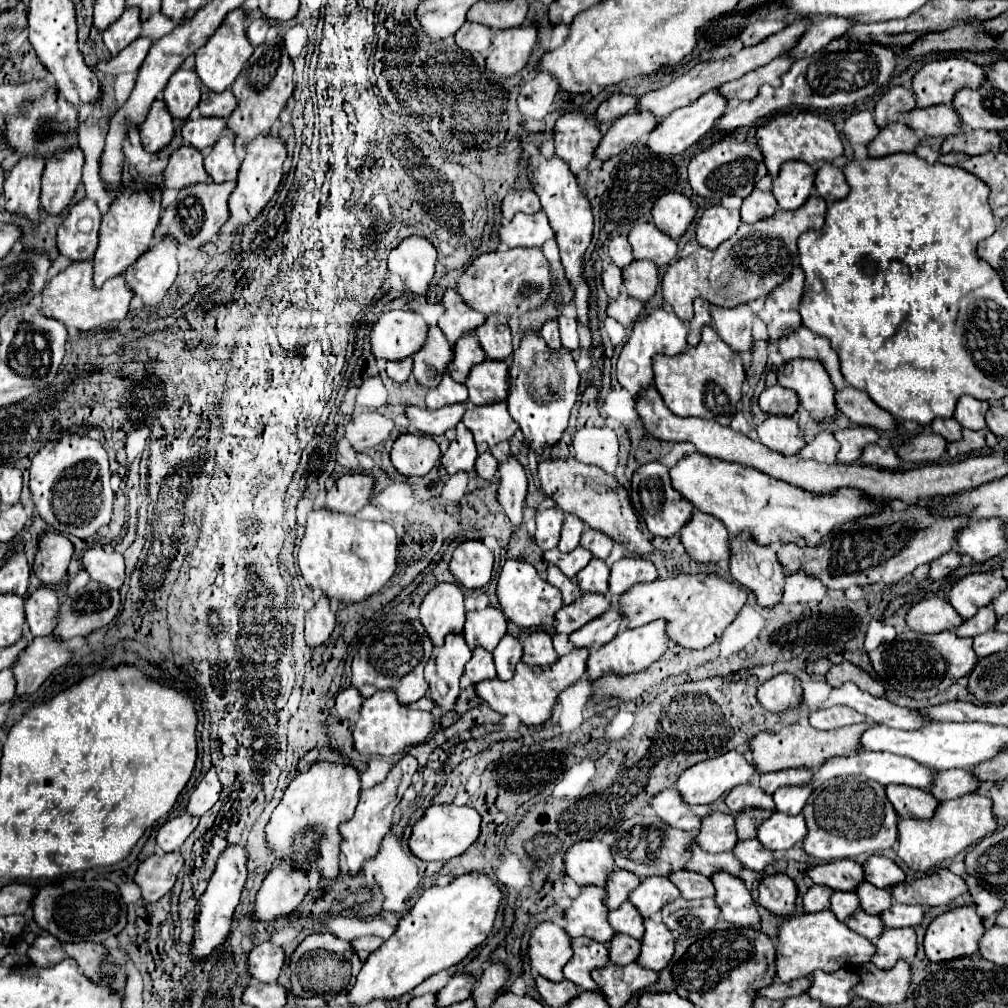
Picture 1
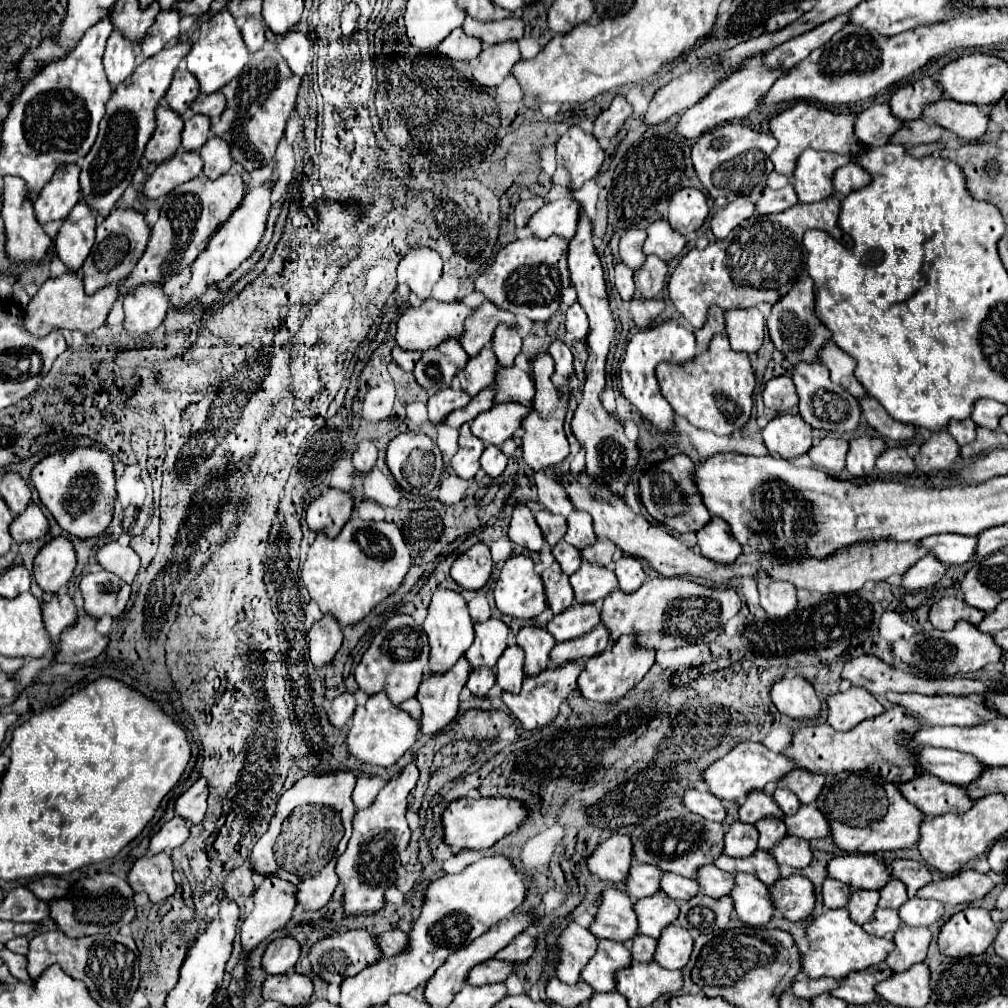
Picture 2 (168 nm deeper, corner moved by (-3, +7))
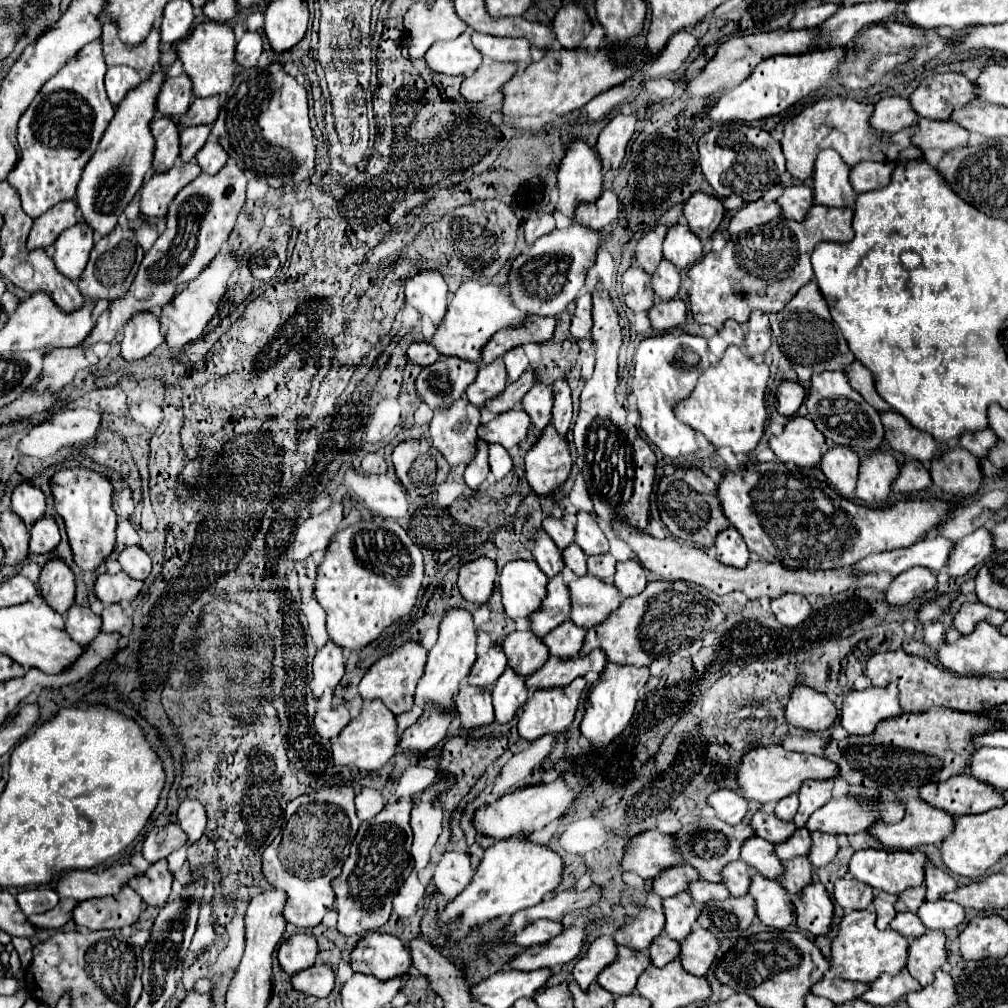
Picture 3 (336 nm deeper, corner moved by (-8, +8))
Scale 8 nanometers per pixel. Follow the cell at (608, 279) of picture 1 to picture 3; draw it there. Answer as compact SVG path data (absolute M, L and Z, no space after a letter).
M630 266L622 274L622 292L626 306L634 312L646 312L652 306L654 290L650 286L650 276L644 274L644 270Z

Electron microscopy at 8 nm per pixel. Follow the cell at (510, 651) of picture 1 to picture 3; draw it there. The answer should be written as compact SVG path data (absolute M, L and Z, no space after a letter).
M506 668L492 688L492 698L494 698L496 722L506 724L514 718L518 706L522 706L528 700L528 686L520 674Z

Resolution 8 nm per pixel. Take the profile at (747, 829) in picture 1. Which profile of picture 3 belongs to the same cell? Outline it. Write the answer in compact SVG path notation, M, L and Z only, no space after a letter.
M798 828L788 840L774 844L776 856L780 860L788 860L788 858L796 858L796 856L806 856L810 850L810 832L806 828Z

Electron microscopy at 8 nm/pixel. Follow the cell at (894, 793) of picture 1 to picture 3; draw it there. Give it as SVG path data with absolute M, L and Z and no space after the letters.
M958 774L944 782L924 784L918 790L918 796L930 806L940 808L952 816L980 814L1004 806L1004 798L992 786L968 774Z

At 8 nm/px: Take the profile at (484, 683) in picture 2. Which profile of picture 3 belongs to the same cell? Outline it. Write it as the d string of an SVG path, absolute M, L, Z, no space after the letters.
M464 684L456 696L456 708L462 720L462 730L488 726L494 722L492 686Z

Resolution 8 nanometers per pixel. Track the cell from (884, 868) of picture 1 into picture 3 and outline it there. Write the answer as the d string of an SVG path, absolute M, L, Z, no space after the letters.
M926 864L924 884L926 884L926 900L938 900L940 894L954 890L958 882L948 872L944 872L932 864Z

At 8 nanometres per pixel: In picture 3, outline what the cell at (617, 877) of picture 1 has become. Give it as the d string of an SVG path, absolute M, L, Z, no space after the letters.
M680 864L680 866L672 866L668 870L662 870L656 880L652 880L652 892L658 894L660 898L668 898L672 894L684 892L688 888L688 882L698 880L700 876L696 874L696 870L692 870L692 866L688 864Z

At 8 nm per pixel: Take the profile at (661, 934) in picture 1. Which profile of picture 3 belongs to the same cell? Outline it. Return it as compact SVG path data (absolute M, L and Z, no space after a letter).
M696 926L682 942L680 942L680 964L686 972L694 976L704 976L710 964L716 958L718 940L712 932Z

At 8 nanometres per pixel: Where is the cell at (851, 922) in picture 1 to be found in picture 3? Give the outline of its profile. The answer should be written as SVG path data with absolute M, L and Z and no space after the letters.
M898 912L896 918L890 922L890 928L900 932L908 940L926 932L926 928L920 922L920 918L916 918L916 914L912 914L912 912Z

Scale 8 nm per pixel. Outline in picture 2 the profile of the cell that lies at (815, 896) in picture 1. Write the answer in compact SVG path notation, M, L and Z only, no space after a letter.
M831 877L825 879L825 883L823 883L823 903L825 903L825 909L847 907L849 897L851 897L851 887L847 887L845 883L839 883L839 881L831 879Z

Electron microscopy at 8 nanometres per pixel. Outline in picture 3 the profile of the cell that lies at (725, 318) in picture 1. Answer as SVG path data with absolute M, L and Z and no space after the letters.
M754 310L746 322L748 326L748 334L744 338L744 352L748 356L756 356L756 354L764 354L770 346L772 340L772 330L770 330L770 322L768 322L768 314Z

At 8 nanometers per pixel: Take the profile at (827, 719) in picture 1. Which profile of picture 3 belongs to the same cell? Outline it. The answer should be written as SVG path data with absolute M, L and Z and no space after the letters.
M888 686L888 688L866 688L866 690L852 690L844 702L842 702L842 714L840 714L840 724L844 726L844 730L848 734L856 734L856 736L866 736L866 734L872 734L874 726L884 720L884 718L890 718L890 716L896 716L900 714L900 704L898 704L898 698L896 698L896 688L894 686Z

